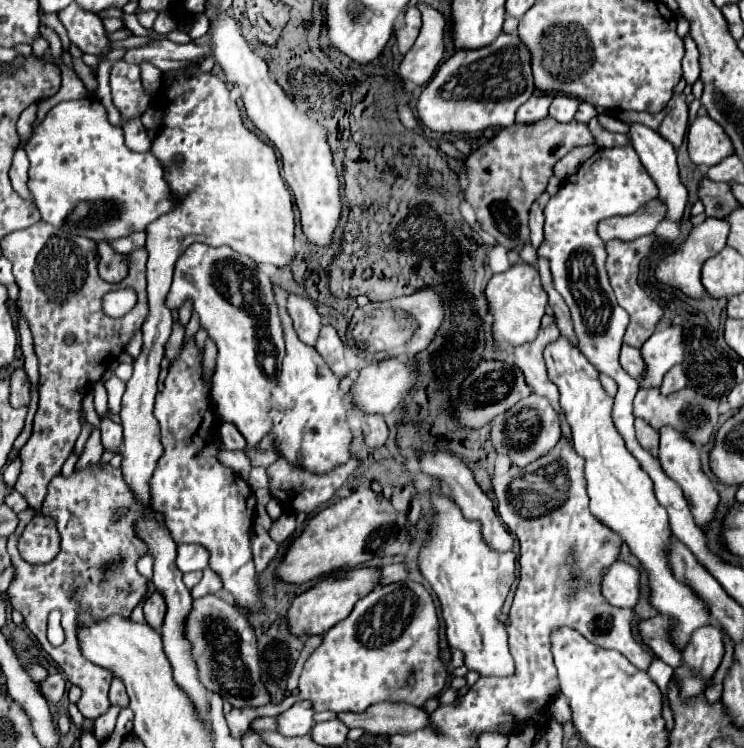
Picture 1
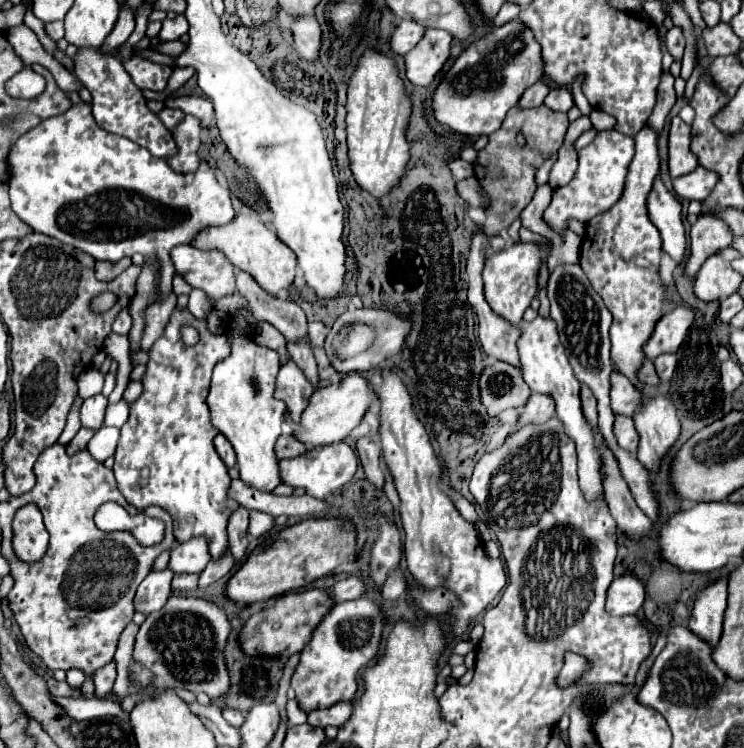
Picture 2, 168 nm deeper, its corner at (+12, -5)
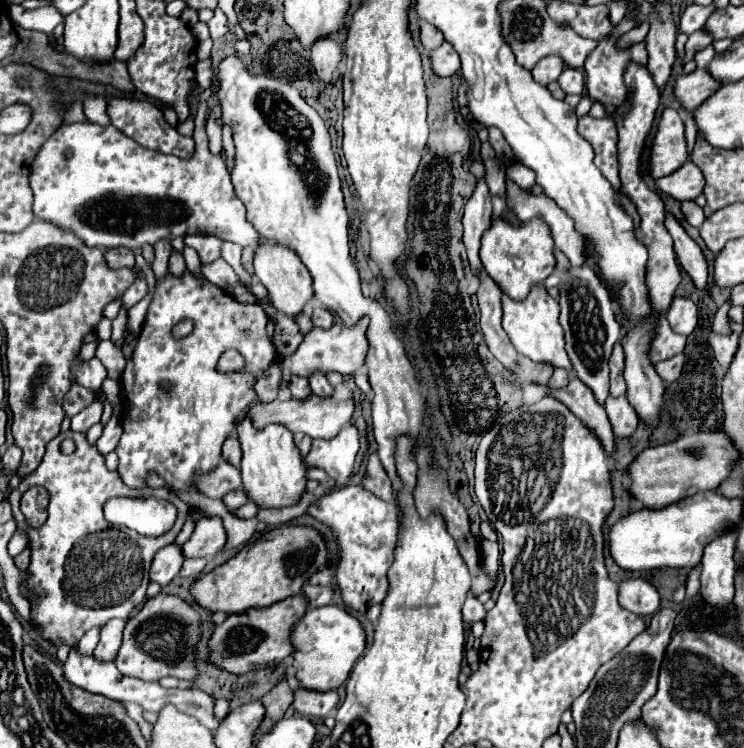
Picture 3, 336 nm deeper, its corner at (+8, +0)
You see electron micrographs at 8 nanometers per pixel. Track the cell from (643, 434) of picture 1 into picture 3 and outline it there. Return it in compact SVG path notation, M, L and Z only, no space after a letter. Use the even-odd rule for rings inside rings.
M610 396L606 400L604 408L606 408L606 414L608 414L610 424L614 428L614 434L618 438L630 438L638 430L638 416L630 408L626 396L622 396L620 400L616 400L616 398Z

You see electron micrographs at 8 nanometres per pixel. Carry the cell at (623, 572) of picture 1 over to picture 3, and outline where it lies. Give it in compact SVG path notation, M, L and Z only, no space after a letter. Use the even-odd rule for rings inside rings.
M632 578L624 580L618 586L618 602L622 608L638 614L638 616L650 616L660 606L658 590L644 578Z

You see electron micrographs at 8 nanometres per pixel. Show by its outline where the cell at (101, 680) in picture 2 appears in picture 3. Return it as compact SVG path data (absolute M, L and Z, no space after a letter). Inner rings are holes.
M110 620L102 630L100 630L100 642L94 650L96 660L102 662L114 662L116 654L122 644L122 630L124 630L124 620Z

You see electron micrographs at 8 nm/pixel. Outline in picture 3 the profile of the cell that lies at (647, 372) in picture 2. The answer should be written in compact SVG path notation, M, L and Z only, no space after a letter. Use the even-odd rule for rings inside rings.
M678 354L678 356L670 358L670 360L664 360L664 362L654 364L656 372L660 374L660 378L662 378L664 382L674 382L674 380L680 376L682 366L684 366L684 354Z

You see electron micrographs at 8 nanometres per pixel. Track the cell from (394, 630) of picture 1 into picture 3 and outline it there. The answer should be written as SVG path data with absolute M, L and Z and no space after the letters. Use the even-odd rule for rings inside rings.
M328 604L322 608L310 608L304 620L292 630L294 644L294 668L296 678L302 688L328 692L338 690L350 676L354 662L362 656L366 648L366 630L360 620L348 612L344 606Z

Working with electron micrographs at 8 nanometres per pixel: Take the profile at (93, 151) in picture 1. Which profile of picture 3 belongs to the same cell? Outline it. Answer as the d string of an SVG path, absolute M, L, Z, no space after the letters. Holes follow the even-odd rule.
M201 101L194 119L193 139L195 151L192 158L180 160L150 148L142 148L120 130L112 126L100 126L90 120L78 124L62 124L38 150L30 164L30 188L34 192L32 212L36 218L46 220L66 232L76 234L88 248L130 248L140 250L144 244L154 246L160 240L172 242L178 236L204 234L218 236L222 240L256 248L264 238L246 220L246 208L238 200L226 162L208 150L205 116L207 102Z

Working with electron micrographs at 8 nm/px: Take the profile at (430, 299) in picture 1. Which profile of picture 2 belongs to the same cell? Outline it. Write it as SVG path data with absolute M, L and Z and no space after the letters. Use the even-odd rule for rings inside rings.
M352 309L352 311L346 311L346 313L336 321L338 327L354 325L354 323L364 323L364 325L374 327L376 337L374 337L372 345L370 345L366 351L362 351L362 353L358 353L358 355L354 355L354 357L348 357L348 359L342 359L342 361L340 361L340 357L336 355L336 351L334 351L334 347L332 347L332 335L328 333L326 343L324 343L324 349L326 349L326 355L330 357L332 367L334 367L338 373L356 373L356 371L358 371L358 373L366 373L366 371L370 371L372 367L376 367L376 365L382 363L384 359L394 357L394 355L400 351L400 347L402 347L402 343L404 343L404 337L410 333L410 321L406 321L406 319L402 319L400 315L396 315L396 313L392 313L392 311L386 311L386 309Z

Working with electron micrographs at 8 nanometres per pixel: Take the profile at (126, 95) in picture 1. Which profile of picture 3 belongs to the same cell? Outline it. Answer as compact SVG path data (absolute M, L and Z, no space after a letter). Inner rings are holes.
M126 96L112 98L108 102L106 112L108 112L110 124L114 128L118 128L120 132L130 136L132 140L136 140L144 148L152 148L152 150L158 150L158 152L164 152L164 154L174 154L178 158L190 158L192 152L194 152L194 140L188 138L188 136L178 134L176 126L170 126L164 120L162 110L154 102L150 102L150 100L140 100L140 98L130 98L130 96L128 98Z

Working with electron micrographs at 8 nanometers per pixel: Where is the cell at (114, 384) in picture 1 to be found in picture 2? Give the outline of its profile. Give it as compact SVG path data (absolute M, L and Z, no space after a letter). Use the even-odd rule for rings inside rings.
M124 399L114 403L114 405L108 405L108 409L106 409L106 425L122 427L126 423L126 419L128 419L128 411L130 411L130 407L128 407L128 403Z

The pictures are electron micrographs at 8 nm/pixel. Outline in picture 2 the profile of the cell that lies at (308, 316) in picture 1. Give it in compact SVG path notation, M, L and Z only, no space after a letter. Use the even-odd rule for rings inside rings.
M288 343L288 351L294 359L294 363L304 371L304 375L308 377L308 381L318 387L320 377L318 377L318 369L316 369L316 361L314 355L310 351L310 347L306 343Z

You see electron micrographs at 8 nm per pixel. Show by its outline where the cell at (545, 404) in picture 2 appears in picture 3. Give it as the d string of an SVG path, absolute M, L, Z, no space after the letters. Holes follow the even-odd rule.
M554 370L552 378L550 378L550 382L548 382L548 388L550 388L550 390L560 390L560 388L564 388L568 382L570 382L570 378L568 378L566 372Z

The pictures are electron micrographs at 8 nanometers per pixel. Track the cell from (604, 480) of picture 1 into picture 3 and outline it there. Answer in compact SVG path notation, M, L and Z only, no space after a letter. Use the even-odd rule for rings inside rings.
M536 284L528 300L524 302L514 302L514 300L508 300L508 296L502 296L502 308L504 308L502 326L510 336L510 342L522 356L528 356L530 360L540 364L550 364L552 368L564 368L568 374L572 374L572 364L564 350L564 334L558 324L560 308L558 308L558 302L548 296L544 284Z

